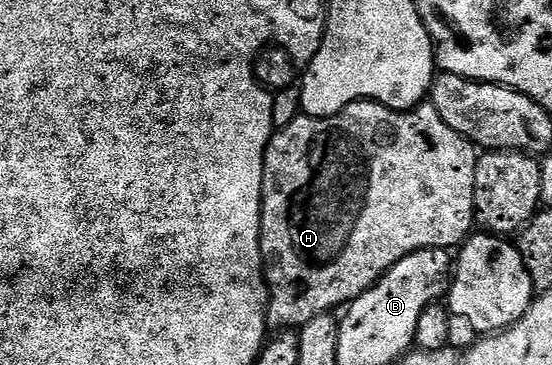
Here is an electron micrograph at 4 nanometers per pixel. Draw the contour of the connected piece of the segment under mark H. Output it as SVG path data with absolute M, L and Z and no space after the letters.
M355 101L350 107L342 109L341 112L332 117L308 117L301 115L293 123L282 126L272 136L267 148L265 175L263 176L263 264L269 286L268 326L275 331L291 331L296 327L302 327L305 323L309 323L309 319L313 319L317 315L338 310L338 305L343 305L342 307L350 306L351 302L358 299L362 293L372 289L393 266L401 263L401 259L405 259L405 255L413 255L422 249L446 249L451 251L456 247L462 246L463 242L472 236L473 230L476 228L474 225L477 225L477 167L479 166L479 158L480 154L477 152L476 146L472 145L470 139L460 135L453 127L449 127L449 123L445 123L445 119L441 119L441 115L435 110L435 106L430 103L423 103L410 111L404 111L402 109L390 109L388 105L383 105L380 101Z

